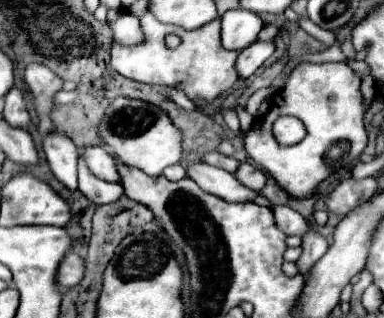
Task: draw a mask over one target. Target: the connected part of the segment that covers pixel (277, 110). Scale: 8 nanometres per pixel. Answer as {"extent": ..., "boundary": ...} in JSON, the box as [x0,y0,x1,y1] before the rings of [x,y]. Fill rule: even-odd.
{"extent":[246,63,368,199],"boundary":[[[300,63],[286,83],[286,87],[270,99],[270,111],[264,117],[258,117],[252,125],[252,129],[246,133],[246,151],[248,155],[260,165],[292,199],[308,199],[316,193],[318,185],[336,173],[342,167],[352,165],[360,157],[360,153],[366,147],[368,135],[364,127],[364,107],[362,107],[362,95],[360,95],[360,77],[346,65],[346,63]],[[282,115],[294,115],[298,117],[306,127],[306,137],[292,147],[282,147],[276,143],[272,135],[272,123]]]}

